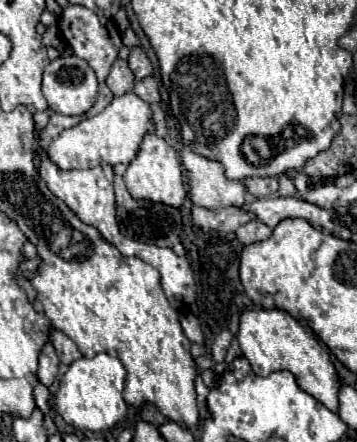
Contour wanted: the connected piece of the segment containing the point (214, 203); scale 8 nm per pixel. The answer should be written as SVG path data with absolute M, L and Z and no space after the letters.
M188 146L182 152L182 164L188 172L188 182L190 182L190 200L196 206L204 206L204 208L226 208L226 206L244 206L246 204L246 184L244 180L228 180L224 176L224 166L216 160L204 158L200 154L196 154L194 150L190 150Z

